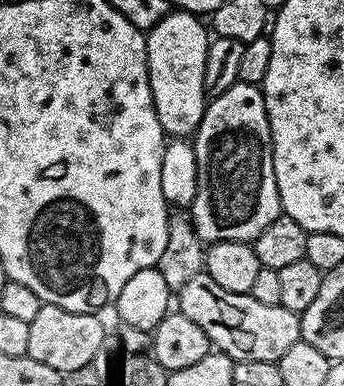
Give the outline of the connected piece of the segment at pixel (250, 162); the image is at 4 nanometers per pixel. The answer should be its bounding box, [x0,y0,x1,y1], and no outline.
[191,81,283,243]

